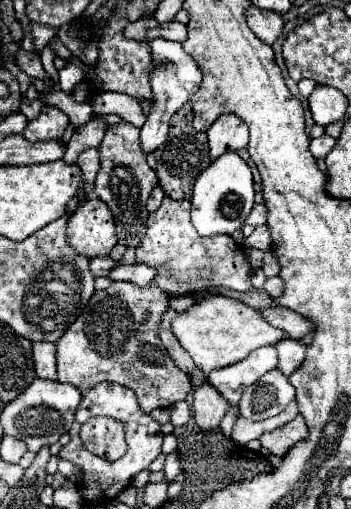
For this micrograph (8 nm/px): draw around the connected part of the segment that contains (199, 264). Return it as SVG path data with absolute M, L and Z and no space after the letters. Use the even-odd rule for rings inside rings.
M164 196L158 212L148 216L148 234L140 248L136 248L136 262L156 268L154 284L168 296L186 296L222 286L238 292L248 292L252 288L252 268L244 250L232 240L232 236L212 236L210 240L196 236L196 230L190 224L188 200L172 200L170 196Z

